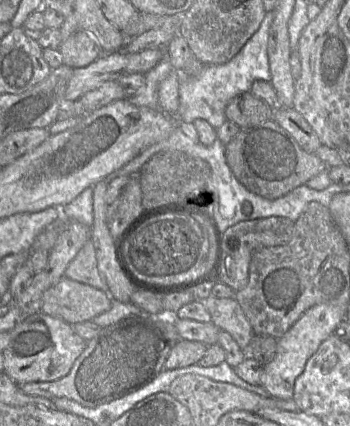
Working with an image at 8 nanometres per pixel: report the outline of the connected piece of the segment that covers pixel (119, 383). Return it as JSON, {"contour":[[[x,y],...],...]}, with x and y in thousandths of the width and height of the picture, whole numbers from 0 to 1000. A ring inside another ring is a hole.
{"contour":[[[417,732],[360,744],[334,758],[289,770],[277,789],[249,800],[237,829],[211,850],[200,873],[157,894],[83,897],[51,904],[74,927],[134,937],[191,934],[246,955],[277,955],[389,920],[431,899],[463,871],[489,822],[483,800],[446,758],[446,744]]]}

